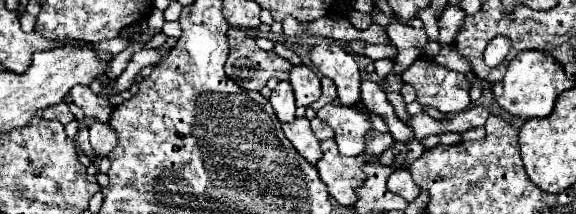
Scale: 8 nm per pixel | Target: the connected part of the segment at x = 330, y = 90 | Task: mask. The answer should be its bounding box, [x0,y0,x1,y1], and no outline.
[312,76,336,110]

